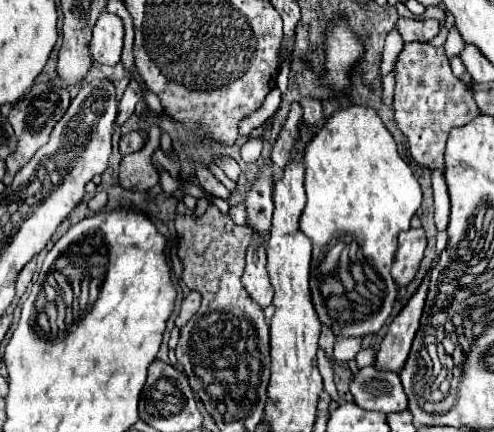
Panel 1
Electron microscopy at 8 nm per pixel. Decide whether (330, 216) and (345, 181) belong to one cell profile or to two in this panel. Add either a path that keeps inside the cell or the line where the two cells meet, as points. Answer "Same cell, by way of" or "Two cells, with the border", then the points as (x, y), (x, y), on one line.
Same cell, by way of (332, 190)

